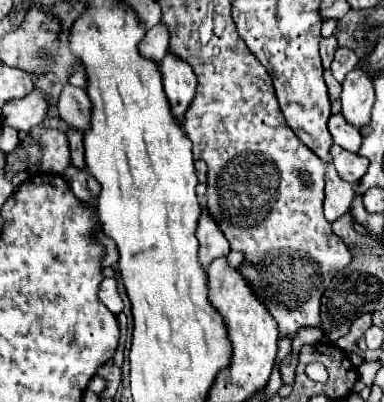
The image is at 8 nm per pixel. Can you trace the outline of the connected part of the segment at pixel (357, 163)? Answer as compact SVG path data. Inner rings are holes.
M335 143L331 145L331 157L333 157L333 165L335 165L339 177L341 177L343 181L353 183L353 185L355 185L355 183L365 175L365 171L367 171L367 159L363 159L363 157L359 157L359 155L355 155L355 153L351 153L351 151L347 151L347 149L335 145Z

